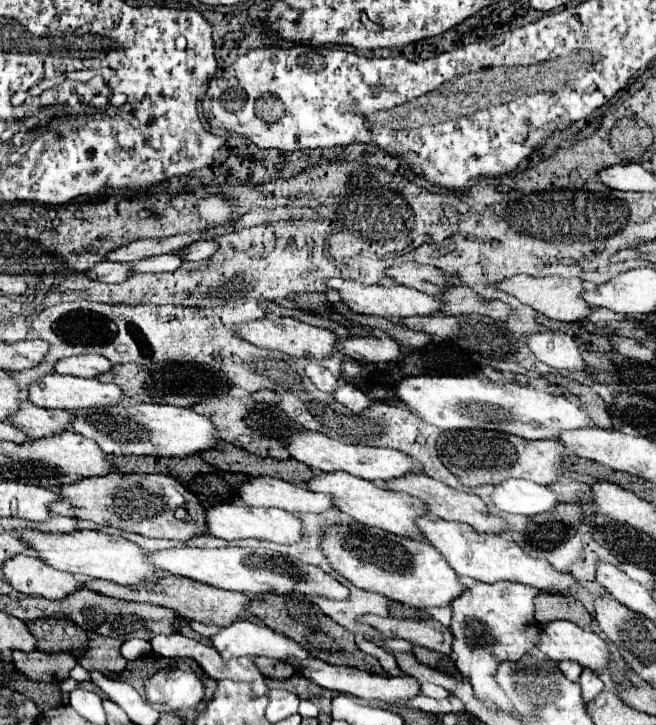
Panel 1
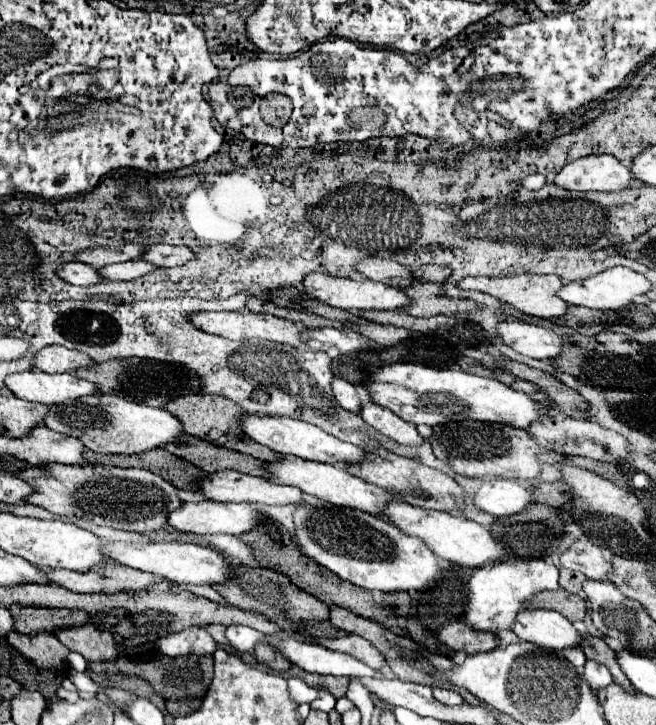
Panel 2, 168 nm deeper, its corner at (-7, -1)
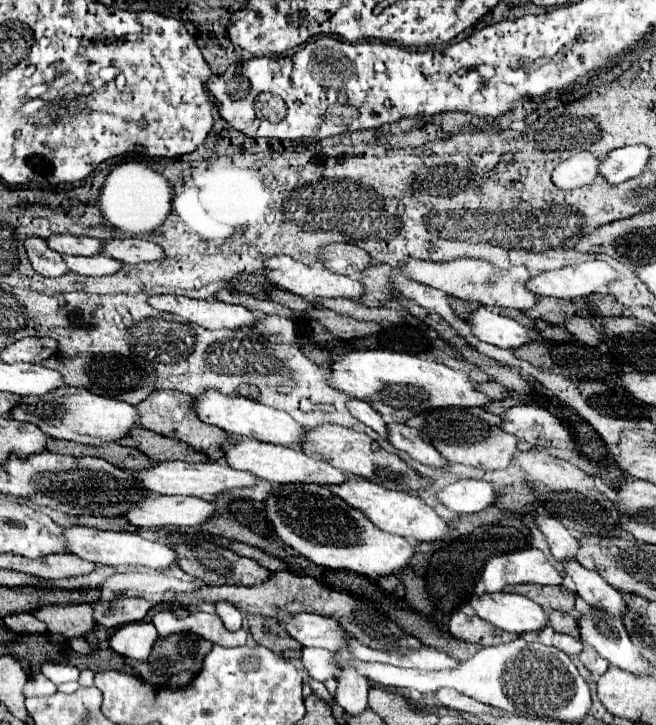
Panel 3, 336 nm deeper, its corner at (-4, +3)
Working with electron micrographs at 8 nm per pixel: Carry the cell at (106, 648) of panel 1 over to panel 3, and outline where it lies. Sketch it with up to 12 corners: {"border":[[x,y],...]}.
{"border":[[90,604],[34,610],[50,634],[84,636],[94,626]]}

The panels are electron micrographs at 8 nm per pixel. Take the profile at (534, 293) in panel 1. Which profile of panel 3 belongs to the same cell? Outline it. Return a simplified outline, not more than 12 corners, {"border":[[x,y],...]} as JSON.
{"border":[[476,258],[398,268],[410,280],[482,306],[528,310],[524,266]]}

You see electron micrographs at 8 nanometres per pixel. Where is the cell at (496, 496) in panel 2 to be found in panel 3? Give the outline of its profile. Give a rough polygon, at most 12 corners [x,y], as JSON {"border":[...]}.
{"border":[[458,480],[436,500],[458,514],[488,508],[498,494],[484,480]]}

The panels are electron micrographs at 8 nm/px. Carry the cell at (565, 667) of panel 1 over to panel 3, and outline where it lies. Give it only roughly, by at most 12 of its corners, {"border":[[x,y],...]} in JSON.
{"border":[[554,634],[552,646],[566,654],[580,654],[582,642],[568,634]]}

